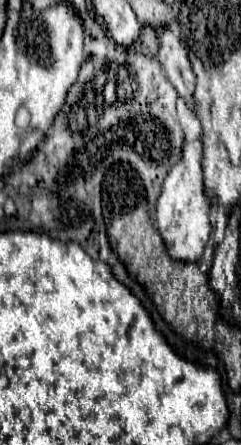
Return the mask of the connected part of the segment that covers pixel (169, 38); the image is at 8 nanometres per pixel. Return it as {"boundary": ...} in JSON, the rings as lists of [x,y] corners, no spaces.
{"boundary":[[[173,28],[161,30],[161,48],[159,48],[159,62],[167,70],[171,84],[177,88],[179,96],[187,102],[191,112],[195,114],[193,90],[195,90],[195,72],[191,70],[187,46],[181,42]]]}

